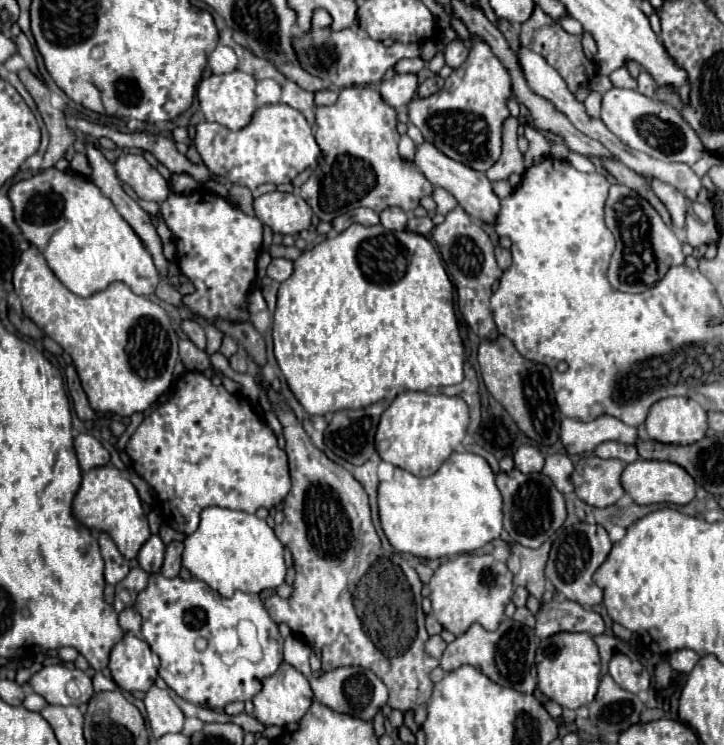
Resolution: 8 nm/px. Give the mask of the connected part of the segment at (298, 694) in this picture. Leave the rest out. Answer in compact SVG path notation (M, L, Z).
M281 663L275 675L263 679L261 691L253 697L253 717L265 727L267 725L285 727L291 723L299 723L301 717L311 707L311 701L313 701L313 691L309 687L309 681L295 667L289 667L289 663Z

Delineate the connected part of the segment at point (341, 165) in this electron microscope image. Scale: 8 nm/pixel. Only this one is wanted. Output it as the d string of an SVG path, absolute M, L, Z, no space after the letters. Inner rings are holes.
M345 87L329 107L317 107L317 145L323 153L321 171L313 173L301 187L301 197L313 213L331 223L337 215L369 207L381 213L385 207L413 211L419 201L433 193L433 185L413 161L405 161L397 151L395 109L385 105L379 91L371 87Z

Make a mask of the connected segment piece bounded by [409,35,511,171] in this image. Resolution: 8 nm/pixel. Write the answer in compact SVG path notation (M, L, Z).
M471 35L471 43L473 45L469 49L467 61L461 67L453 69L453 73L449 75L449 79L445 81L439 93L427 99L413 99L409 103L409 119L413 125L419 127L423 137L429 143L433 143L441 153L445 153L447 157L475 171L487 171L493 163L497 163L501 155L501 131L503 131L505 119L509 117L507 101L511 99L511 77L483 39L477 39L477 35Z

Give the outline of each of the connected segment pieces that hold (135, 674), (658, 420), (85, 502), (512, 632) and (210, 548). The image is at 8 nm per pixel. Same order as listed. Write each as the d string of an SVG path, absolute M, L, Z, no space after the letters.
M125 635L109 655L109 669L113 681L125 691L147 691L157 677L159 657L149 645L135 637Z
M669 397L657 401L645 421L647 435L661 443L689 445L705 437L707 413L687 397Z
M95 467L83 473L81 487L73 499L73 515L79 523L89 529L105 531L115 543L125 559L135 559L141 545L149 539L149 523L141 509L141 499L129 479L125 479L115 467Z
M505 619L497 631L485 631L479 623L475 623L463 635L459 635L453 643L447 645L441 657L441 667L443 671L455 671L463 665L471 665L471 667L477 667L483 675L487 675L501 687L509 687L521 693L533 693L537 687L531 675L535 651L537 651L535 633L527 625L521 625L513 619Z
M221 507L203 509L197 531L187 535L183 543L183 567L223 597L231 597L235 591L261 593L263 589L277 589L285 581L287 569L281 541L263 519L245 511Z

